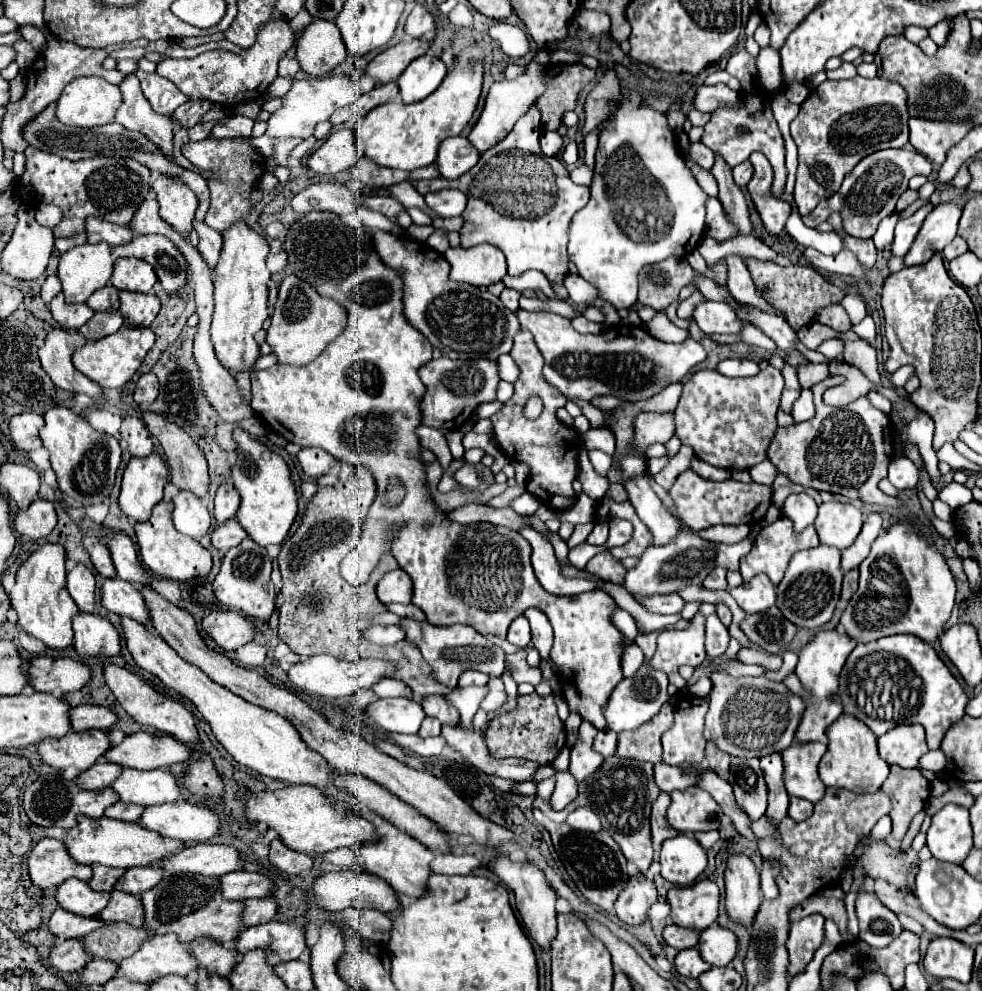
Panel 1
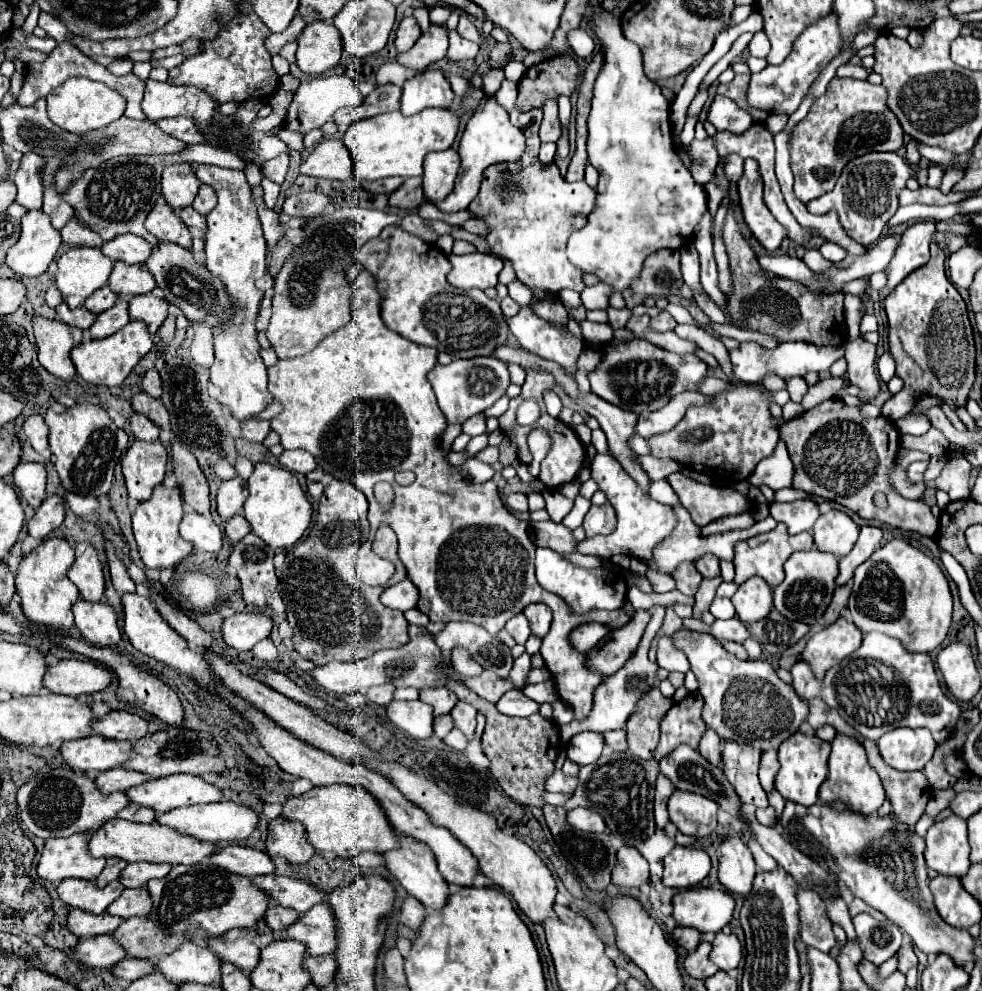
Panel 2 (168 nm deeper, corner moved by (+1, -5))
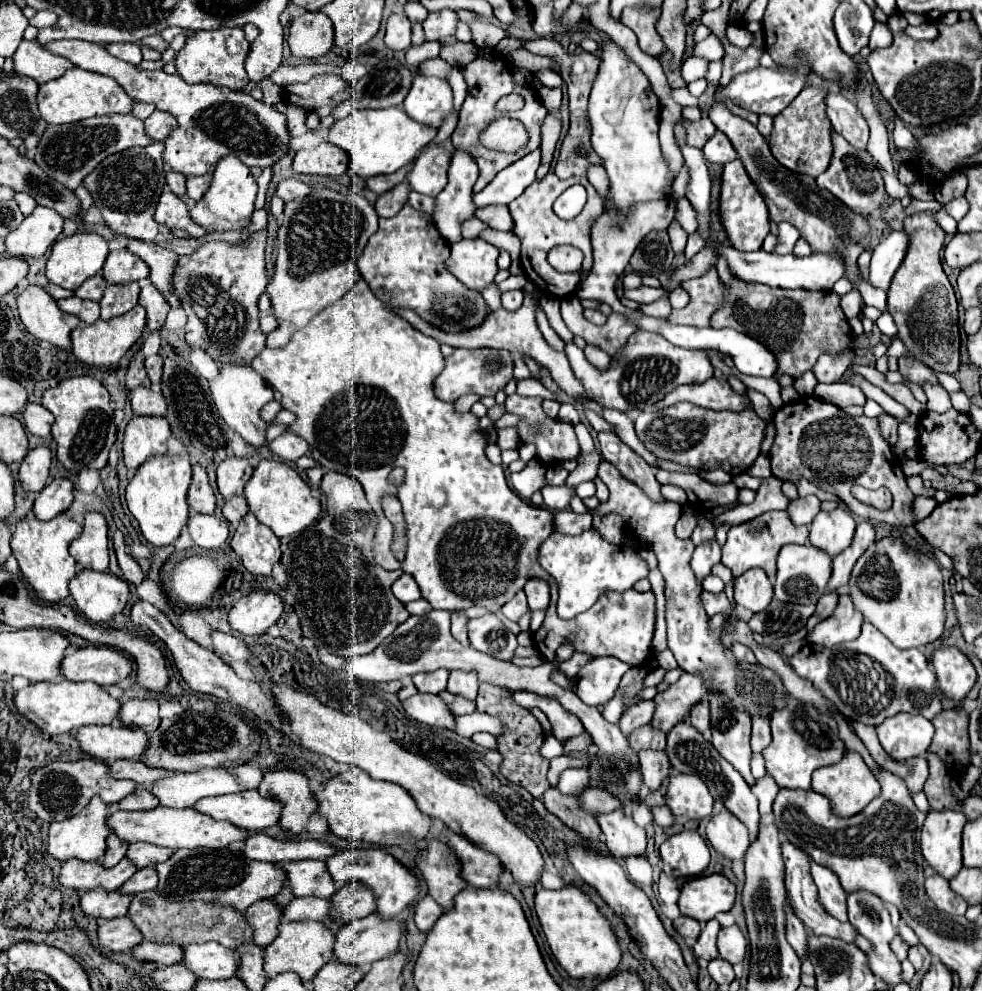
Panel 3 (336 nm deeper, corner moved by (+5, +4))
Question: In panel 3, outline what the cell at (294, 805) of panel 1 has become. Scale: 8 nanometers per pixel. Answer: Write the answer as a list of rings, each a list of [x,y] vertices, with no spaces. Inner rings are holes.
[[[351,767],[347,773],[331,777],[313,793],[313,797],[317,801],[317,813],[327,821],[329,831],[345,839],[409,847],[425,839],[431,829],[431,817],[417,809],[403,787],[387,781],[375,781],[359,767]]]

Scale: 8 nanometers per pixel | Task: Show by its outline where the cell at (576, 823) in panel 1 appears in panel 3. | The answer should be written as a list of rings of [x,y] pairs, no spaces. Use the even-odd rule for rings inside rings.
[[[589,789],[581,793],[581,809],[589,811],[591,815],[603,815],[603,813],[613,813],[619,809],[621,803],[617,797],[613,797],[609,791],[603,789]]]

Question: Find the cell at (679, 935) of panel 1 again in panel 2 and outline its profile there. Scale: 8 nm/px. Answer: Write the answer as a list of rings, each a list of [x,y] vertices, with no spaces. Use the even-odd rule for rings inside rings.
[[[677,926],[673,932],[673,942],[681,948],[685,948],[687,952],[693,952],[697,946],[699,946],[699,938],[701,938],[701,932],[695,930],[695,928],[683,928],[683,926]]]

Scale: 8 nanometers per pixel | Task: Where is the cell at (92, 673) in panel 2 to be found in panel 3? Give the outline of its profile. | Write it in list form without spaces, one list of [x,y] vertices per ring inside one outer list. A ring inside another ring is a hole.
[[[83,647],[61,661],[61,675],[69,681],[115,685],[131,673],[131,659],[111,647]]]

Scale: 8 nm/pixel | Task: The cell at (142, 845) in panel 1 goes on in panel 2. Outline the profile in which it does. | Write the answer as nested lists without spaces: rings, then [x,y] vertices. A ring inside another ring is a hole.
[[[113,818],[107,824],[103,824],[97,832],[91,834],[89,840],[89,852],[91,856],[117,856],[127,862],[167,862],[167,864],[199,864],[203,858],[215,854],[219,850],[213,842],[203,842],[187,834],[179,834],[175,828],[167,828],[165,824],[151,822],[151,824],[137,824],[137,822],[125,822],[121,818]]]

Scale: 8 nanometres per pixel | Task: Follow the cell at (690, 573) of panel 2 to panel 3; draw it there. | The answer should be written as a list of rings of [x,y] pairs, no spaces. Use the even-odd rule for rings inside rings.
[[[605,459],[597,467],[597,477],[609,487],[609,501],[599,505],[595,509],[597,517],[607,517],[611,513],[619,515],[623,519],[623,525],[627,533],[633,533],[643,545],[649,545],[649,549],[655,553],[659,561],[659,571],[665,579],[665,597],[667,597],[667,639],[669,649],[673,651],[679,667],[687,673],[701,675],[703,685],[709,691],[725,691],[725,697],[737,711],[745,711],[751,717],[771,717],[773,711],[785,709],[785,697],[787,691],[783,687],[781,677],[759,663],[745,663],[735,659],[735,655],[721,643],[721,633],[709,629],[709,617],[705,609],[701,609],[699,593],[701,587],[689,567],[691,555],[693,555],[693,543],[681,541],[675,537],[673,527],[677,519],[681,517],[681,505],[673,501],[653,501],[645,495],[641,487],[637,487],[633,481],[625,479],[617,467],[609,465]]]

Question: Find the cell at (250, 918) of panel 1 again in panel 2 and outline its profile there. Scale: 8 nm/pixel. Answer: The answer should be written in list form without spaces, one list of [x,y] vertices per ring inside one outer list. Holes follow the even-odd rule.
[[[269,906],[269,910],[265,912],[265,920],[273,930],[285,930],[291,924],[295,924],[301,918],[301,914],[293,908],[283,908],[283,906]]]

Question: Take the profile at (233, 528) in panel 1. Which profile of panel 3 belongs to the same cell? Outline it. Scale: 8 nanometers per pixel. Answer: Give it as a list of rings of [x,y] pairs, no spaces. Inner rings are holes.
[[[233,497],[229,501],[225,501],[223,505],[223,517],[231,523],[231,525],[237,525],[245,515],[247,515],[247,501],[243,497]]]

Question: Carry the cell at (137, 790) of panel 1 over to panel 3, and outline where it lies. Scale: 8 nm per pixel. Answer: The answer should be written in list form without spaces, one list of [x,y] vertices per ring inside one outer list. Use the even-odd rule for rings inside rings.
[[[201,769],[171,773],[149,787],[163,807],[187,809],[203,797],[239,793],[241,787],[225,769]]]

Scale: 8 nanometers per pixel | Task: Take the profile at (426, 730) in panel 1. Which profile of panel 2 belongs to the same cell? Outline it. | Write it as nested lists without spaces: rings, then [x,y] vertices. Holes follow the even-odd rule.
[[[449,714],[437,716],[437,718],[435,718],[435,736],[445,738],[445,736],[453,730],[453,726],[455,726],[455,722],[453,722],[453,718],[451,718]]]

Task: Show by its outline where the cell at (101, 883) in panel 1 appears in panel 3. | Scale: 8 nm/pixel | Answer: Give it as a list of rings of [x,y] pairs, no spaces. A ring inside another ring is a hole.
[[[109,835],[107,837],[107,851],[105,851],[105,855],[103,855],[103,859],[101,859],[101,865],[107,869],[107,867],[113,867],[113,865],[117,865],[123,857],[125,857],[125,853],[127,853],[127,843],[121,843],[119,839],[117,839],[117,835]]]

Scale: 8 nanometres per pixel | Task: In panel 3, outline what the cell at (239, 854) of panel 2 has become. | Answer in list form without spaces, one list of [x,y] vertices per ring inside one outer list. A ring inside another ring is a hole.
[[[253,833],[245,839],[241,853],[253,861],[281,863],[281,861],[301,861],[301,859],[327,859],[335,855],[335,849],[321,841],[279,841],[263,833]]]

